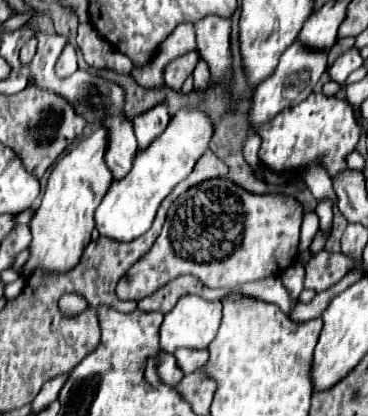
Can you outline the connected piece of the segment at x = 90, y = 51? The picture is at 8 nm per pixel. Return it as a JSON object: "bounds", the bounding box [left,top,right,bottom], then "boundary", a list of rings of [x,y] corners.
{"bounds":[77,22,133,74],"boundary":[[[89,22],[79,24],[77,46],[81,48],[83,58],[91,68],[107,68],[107,70],[115,70],[117,74],[131,74],[133,70],[131,60],[115,52],[101,36],[97,36],[95,28]]]}

